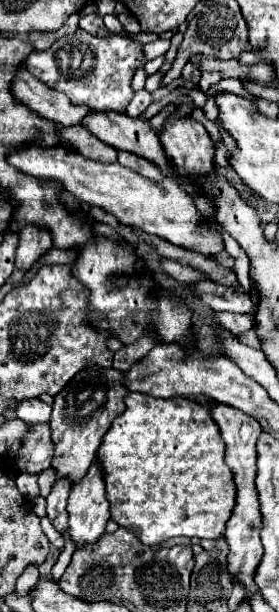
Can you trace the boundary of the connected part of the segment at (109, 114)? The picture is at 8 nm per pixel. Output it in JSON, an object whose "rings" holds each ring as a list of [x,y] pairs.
{"rings":[[[91,111],[83,117],[81,125],[87,127],[89,133],[103,143],[119,151],[125,149],[135,155],[141,155],[159,165],[167,177],[173,177],[171,167],[167,165],[167,157],[163,153],[163,145],[149,127],[149,121],[131,119],[125,113],[115,111]]]}

